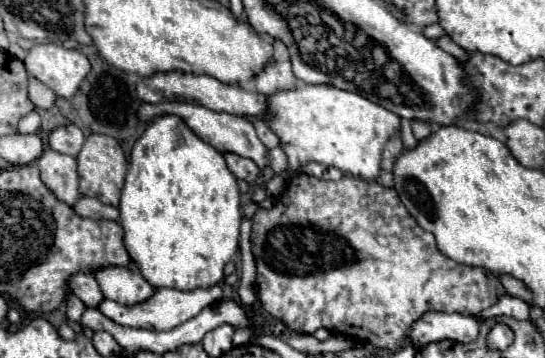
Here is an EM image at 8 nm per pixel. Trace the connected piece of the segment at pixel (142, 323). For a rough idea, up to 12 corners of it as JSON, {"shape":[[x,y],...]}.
{"shape":[[221,287],[155,289],[137,303],[103,299],[117,325],[169,331],[221,299]]}

